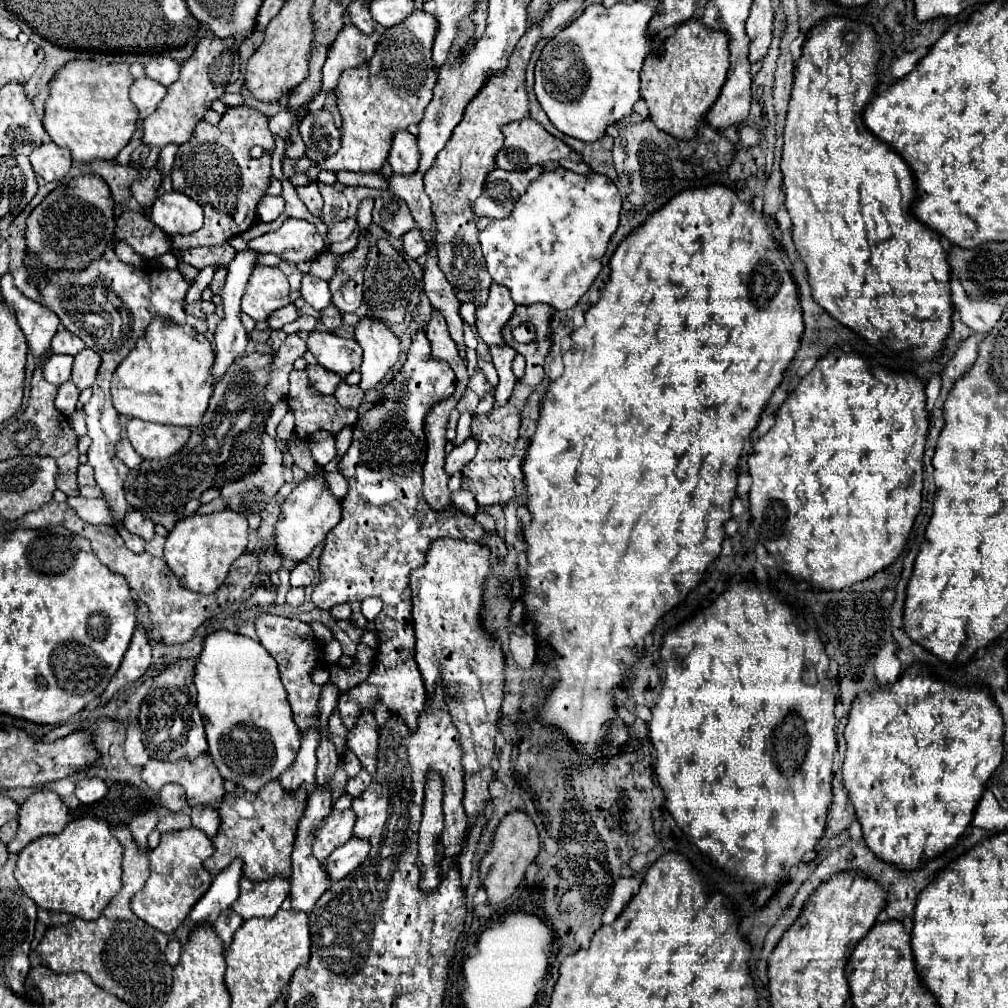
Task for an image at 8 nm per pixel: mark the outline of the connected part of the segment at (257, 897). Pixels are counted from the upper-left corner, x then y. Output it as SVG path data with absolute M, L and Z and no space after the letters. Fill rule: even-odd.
M242 878L240 896L232 904L232 910L244 920L248 918L272 918L290 892L288 878L270 878L264 882L250 882Z

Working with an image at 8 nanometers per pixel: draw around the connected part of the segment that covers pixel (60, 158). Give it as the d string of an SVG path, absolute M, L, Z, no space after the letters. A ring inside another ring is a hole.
M48 142L38 146L30 154L30 162L34 172L42 176L46 182L58 182L68 174L72 158L68 148L60 148L54 142Z

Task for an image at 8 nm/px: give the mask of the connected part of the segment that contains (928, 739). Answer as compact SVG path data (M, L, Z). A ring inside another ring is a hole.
M914 664L910 666L904 676L892 684L892 686L880 686L870 694L862 694L860 698L856 698L856 702L852 704L850 716L848 716L848 724L844 730L844 738L846 738L846 756L844 756L844 764L842 764L842 778L844 778L844 786L848 790L848 798L854 806L854 814L862 826L862 834L864 834L864 842L868 844L868 848L876 854L876 858L880 858L886 864L892 864L900 870L916 870L920 864L924 864L926 860L934 860L938 856L942 856L944 852L952 850L958 842L958 838L966 832L966 828L972 822L972 814L974 808L978 806L984 786L988 782L988 778L992 776L992 772L996 770L996 766L1002 760L1002 730L1004 730L1004 722L1000 716L1000 710L996 708L996 702L984 692L984 690L968 690L968 688L954 688L942 680L936 680L928 674L928 670L922 664Z

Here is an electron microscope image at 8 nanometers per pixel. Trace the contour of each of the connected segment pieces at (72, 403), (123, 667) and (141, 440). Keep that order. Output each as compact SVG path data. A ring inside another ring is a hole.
M64 382L58 386L58 394L56 394L56 410L60 410L60 414L70 416L76 410L78 404L78 388L74 386L74 382Z
M138 628L134 632L134 638L132 638L132 644L120 664L120 670L114 674L112 682L108 684L106 692L100 696L100 704L108 704L110 698L120 690L124 688L126 684L132 684L136 682L148 668L150 668L150 658L152 658L152 646L148 642L148 636L142 634L142 630Z
M128 420L124 428L134 450L150 460L170 458L190 438L190 428L186 426L160 426L154 422Z

